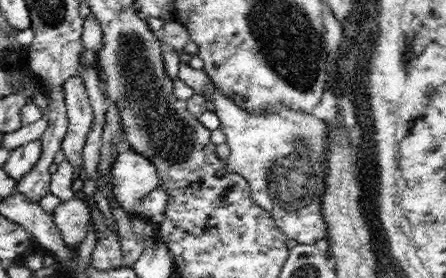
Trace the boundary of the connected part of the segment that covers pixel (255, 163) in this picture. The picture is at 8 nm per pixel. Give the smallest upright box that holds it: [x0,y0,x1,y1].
[210,88,327,246]

